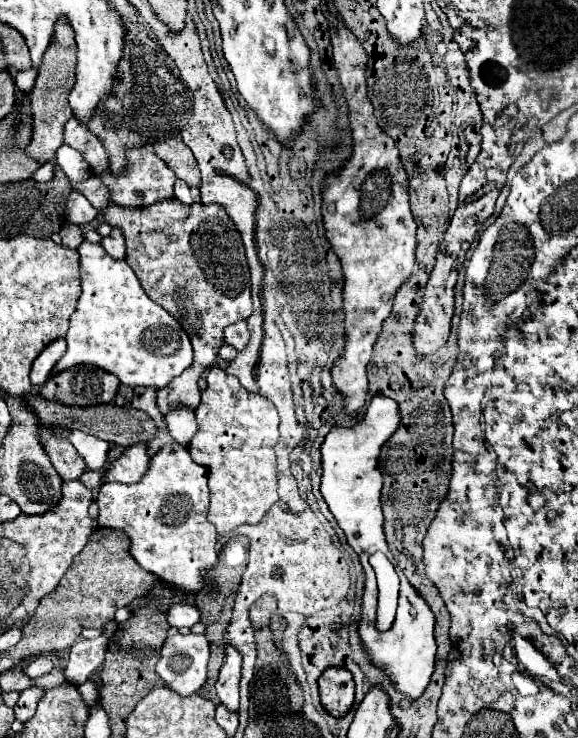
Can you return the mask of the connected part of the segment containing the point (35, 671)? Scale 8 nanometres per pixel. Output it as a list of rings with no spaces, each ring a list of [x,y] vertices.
[[[39,656],[39,658],[31,660],[31,662],[23,668],[23,672],[25,672],[29,678],[39,678],[39,676],[43,676],[43,674],[49,674],[53,666],[55,666],[55,664],[53,664],[49,658]]]

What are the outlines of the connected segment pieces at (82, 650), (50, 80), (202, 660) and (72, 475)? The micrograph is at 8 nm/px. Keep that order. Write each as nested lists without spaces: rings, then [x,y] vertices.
[[[99,636],[95,640],[79,640],[69,650],[67,660],[67,680],[73,684],[83,684],[105,660],[107,638]]]
[[[59,22],[59,30],[55,32],[55,46],[51,46],[43,66],[39,68],[39,76],[35,80],[31,92],[31,112],[33,112],[33,136],[27,146],[27,156],[37,162],[53,162],[57,148],[63,144],[63,126],[73,116],[67,106],[67,94],[73,86],[75,78],[75,40],[71,38],[71,30],[67,30],[67,22]]]
[[[197,634],[169,636],[161,648],[157,674],[167,688],[181,696],[197,694],[207,682],[209,642]]]
[[[41,428],[39,436],[41,436],[41,442],[43,442],[57,474],[63,480],[75,480],[85,472],[85,462],[79,456],[79,452],[71,446],[71,442],[67,442],[63,438],[55,438],[47,428]]]

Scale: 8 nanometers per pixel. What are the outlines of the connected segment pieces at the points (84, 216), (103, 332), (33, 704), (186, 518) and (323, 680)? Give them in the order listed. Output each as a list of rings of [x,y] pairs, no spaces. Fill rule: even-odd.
[[[71,190],[69,194],[69,200],[67,200],[67,220],[69,222],[77,222],[77,224],[87,224],[95,218],[95,208],[89,204],[89,200],[77,192],[77,190]]]
[[[83,242],[77,252],[81,254],[81,298],[77,302],[77,310],[71,314],[71,326],[65,338],[57,338],[47,348],[41,350],[41,354],[33,362],[31,370],[31,382],[35,386],[45,384],[47,374],[51,376],[81,366],[81,364],[93,364],[109,374],[115,374],[121,384],[127,384],[131,388],[135,386],[149,386],[149,388],[165,388],[175,376],[179,376],[185,368],[191,366],[193,362],[193,350],[189,336],[181,328],[181,324],[159,304],[155,304],[141,288],[137,276],[129,268],[125,260],[117,260],[105,252],[101,244],[93,242]]]
[[[29,688],[29,690],[23,690],[17,704],[15,704],[15,718],[19,722],[27,722],[29,718],[33,718],[35,714],[35,708],[37,708],[37,702],[41,698],[43,690],[35,690],[35,688]]]
[[[177,442],[163,446],[139,484],[103,484],[97,504],[99,526],[125,530],[131,538],[131,554],[141,568],[185,592],[203,588],[205,572],[217,562],[217,532],[207,520],[207,472],[191,460],[187,446]]]
[[[327,668],[319,678],[319,694],[331,716],[343,716],[351,710],[355,682],[345,668]]]

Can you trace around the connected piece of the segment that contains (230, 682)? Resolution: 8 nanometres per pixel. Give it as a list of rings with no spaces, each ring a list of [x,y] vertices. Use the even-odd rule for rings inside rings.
[[[229,644],[225,646],[225,664],[219,672],[219,680],[217,680],[217,696],[219,702],[231,710],[237,712],[239,710],[239,678],[241,678],[241,656],[237,650],[233,650]]]

